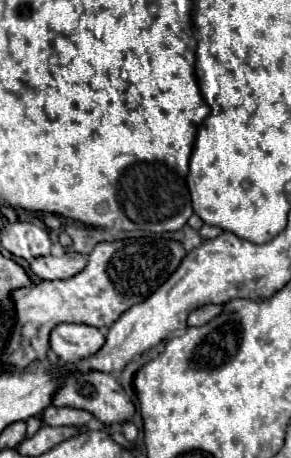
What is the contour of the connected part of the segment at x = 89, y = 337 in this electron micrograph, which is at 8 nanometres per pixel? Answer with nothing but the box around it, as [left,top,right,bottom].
[50,324,106,362]

